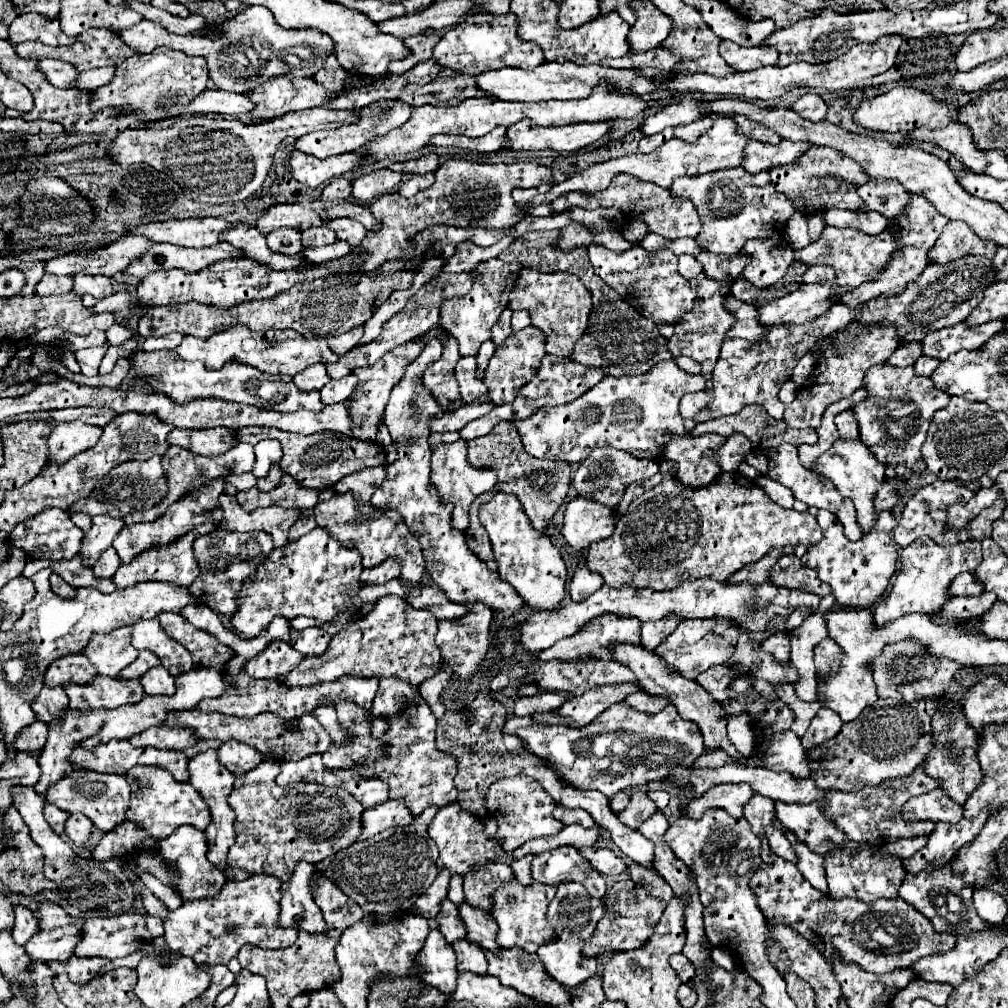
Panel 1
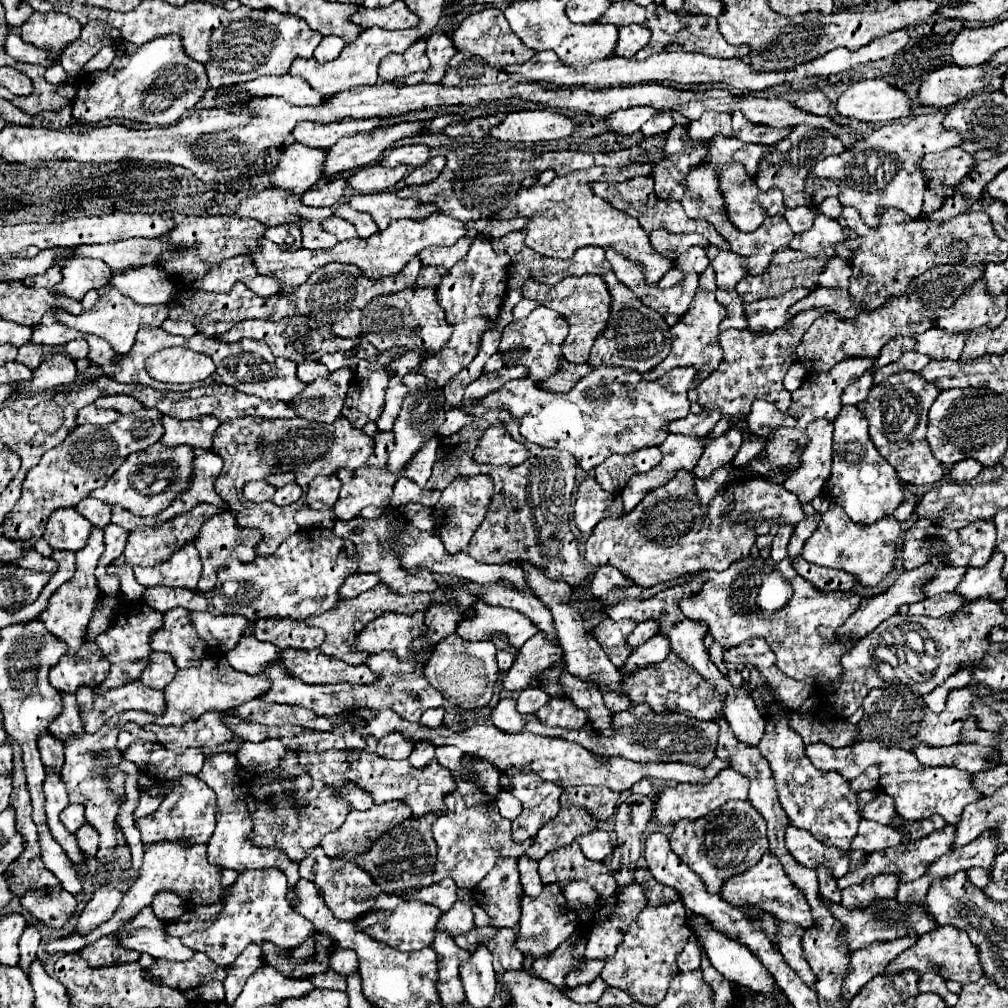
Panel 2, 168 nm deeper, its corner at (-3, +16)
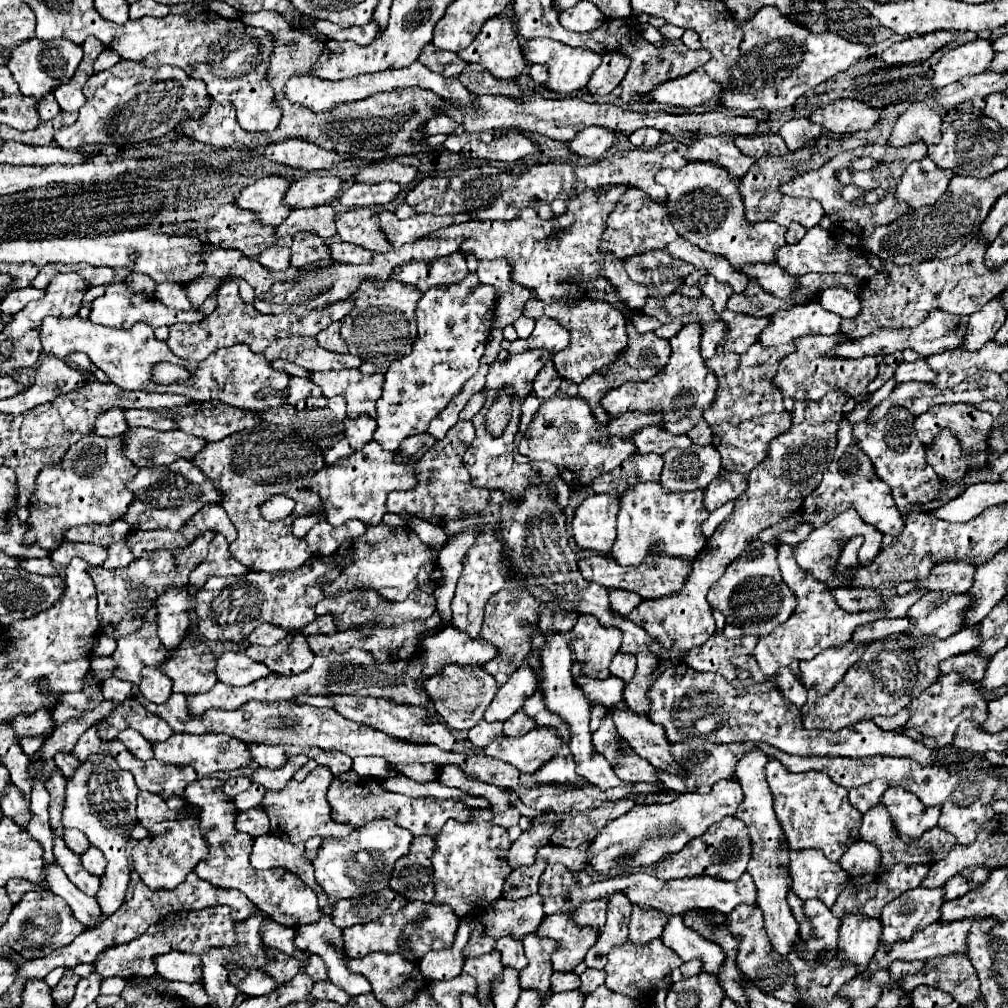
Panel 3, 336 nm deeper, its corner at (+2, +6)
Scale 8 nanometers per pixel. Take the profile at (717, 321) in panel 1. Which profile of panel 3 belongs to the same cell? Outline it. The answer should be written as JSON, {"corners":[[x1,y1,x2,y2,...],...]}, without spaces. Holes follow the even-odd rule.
{"corners":[[700,322,686,324,674,338,670,338,672,356,670,362,660,370,654,378,646,382,624,382,620,388,610,390,602,398,602,406,610,416,620,416,628,410,660,410,664,412,664,428,672,434,686,434,700,418,706,408,710,408,714,400,714,390,718,386,716,376,704,364,700,356]]}

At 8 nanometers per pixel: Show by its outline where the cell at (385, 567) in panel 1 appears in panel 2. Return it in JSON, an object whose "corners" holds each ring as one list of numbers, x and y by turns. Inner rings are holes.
{"corners":[[351,574,343,586,341,586,341,592,339,592,339,602,343,600,349,600,349,598,355,598,357,594,361,592,367,592,369,588,373,588,377,584,377,578,373,576,365,576,365,574]]}

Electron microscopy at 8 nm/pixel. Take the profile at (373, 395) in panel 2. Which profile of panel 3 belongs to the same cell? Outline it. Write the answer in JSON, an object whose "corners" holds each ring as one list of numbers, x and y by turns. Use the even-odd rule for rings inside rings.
{"corners":[[360,414,360,418,344,420,344,436,354,450,360,450,366,442,370,442,374,430,376,430,376,420,370,414]]}

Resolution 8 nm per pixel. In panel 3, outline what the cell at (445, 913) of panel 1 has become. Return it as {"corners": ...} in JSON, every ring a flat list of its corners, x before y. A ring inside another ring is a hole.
{"corners":[[492,950,492,954,484,954,480,958,466,958,464,962,464,972,474,976,478,982,478,994,482,1000,490,998,490,982,494,976,502,974,500,966,500,954,496,954,496,950]]}

